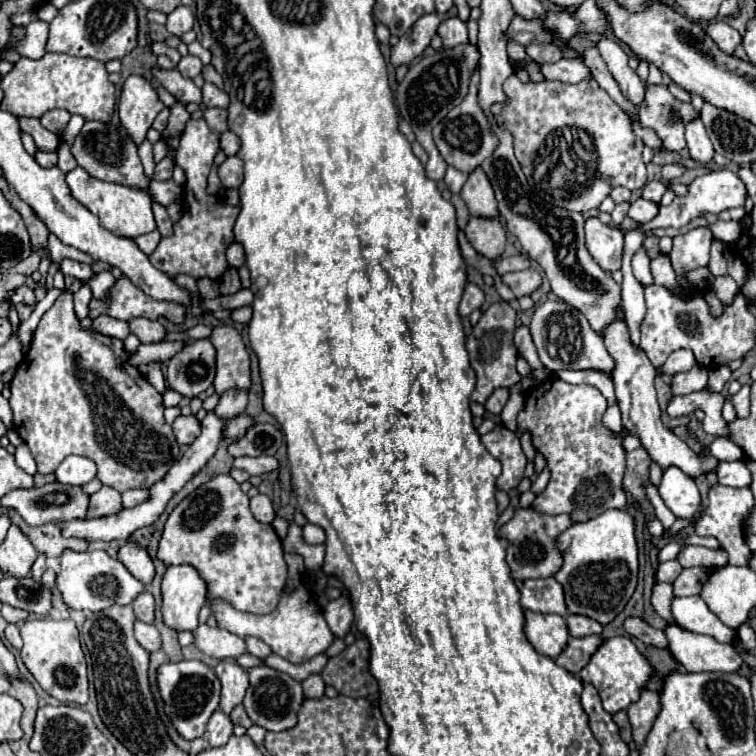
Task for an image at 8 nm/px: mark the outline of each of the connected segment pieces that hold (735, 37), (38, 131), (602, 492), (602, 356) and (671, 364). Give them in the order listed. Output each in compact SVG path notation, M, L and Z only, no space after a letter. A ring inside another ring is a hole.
M726 20L720 22L712 22L706 26L706 34L718 44L720 50L724 50L726 54L734 54L734 48L738 46L738 42L742 40L742 36L738 34L738 30L734 30L730 24L726 24Z
M20 118L20 126L22 126L22 132L28 132L32 138L34 138L36 147L41 151L56 151L59 144L59 137L46 130L40 120L36 118Z
M546 378L542 384L526 392L526 406L518 414L518 434L528 430L532 434L532 444L538 452L544 454L550 468L550 482L540 492L532 504L538 512L544 514L570 514L574 522L586 522L604 510L626 508L626 492L622 490L622 476L626 468L622 438L626 434L612 434L602 424L602 414L606 410L606 398L594 386L574 386L562 382L560 378Z
M546 300L540 304L532 316L530 322L530 332L534 338L534 344L538 348L538 356L542 364L552 370L600 370L610 374L614 370L614 358L608 354L604 340L590 328L588 320L574 308L570 308L562 300ZM560 344L560 352L558 352Z
M676 350L668 356L668 360L662 368L664 368L664 374L674 376L678 372L688 372L694 364L696 364L696 358L690 350Z

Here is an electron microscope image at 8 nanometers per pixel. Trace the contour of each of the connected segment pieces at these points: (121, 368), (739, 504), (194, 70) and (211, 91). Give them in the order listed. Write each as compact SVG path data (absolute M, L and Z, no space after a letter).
M64 292L42 316L30 350L10 382L14 430L28 444L40 474L50 474L66 456L80 454L98 464L98 478L102 484L126 492L128 488L150 488L162 480L170 466L180 458L172 426L164 422L162 396L148 380L144 380L138 368L126 362L128 358L130 354L124 352L120 340L80 328L70 292Z
M714 486L710 490L710 506L706 508L704 516L696 524L696 534L698 536L716 536L722 544L722 548L728 552L728 564L734 566L748 566L750 560L750 548L744 544L744 532L742 532L742 522L750 514L754 506L754 498L750 488L728 488L728 486Z
M188 54L188 56L182 56L182 60L178 62L178 70L180 70L182 76L194 78L194 76L198 76L202 72L202 62L200 62L200 58Z
M206 82L206 84L202 86L202 96L204 96L204 104L206 104L208 108L210 108L210 106L228 108L228 104L230 104L228 94L226 94L224 90L216 88L216 86L214 86L214 84L210 84L210 82Z

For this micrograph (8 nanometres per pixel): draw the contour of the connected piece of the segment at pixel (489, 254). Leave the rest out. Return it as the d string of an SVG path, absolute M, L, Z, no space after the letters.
M470 218L464 230L468 242L474 246L478 254L488 260L498 260L504 252L506 232L500 220L486 220L486 218Z

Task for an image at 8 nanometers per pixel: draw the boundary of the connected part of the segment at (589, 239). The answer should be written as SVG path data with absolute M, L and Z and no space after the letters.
M598 218L586 220L586 248L604 272L616 272L622 268L624 234L608 228Z

